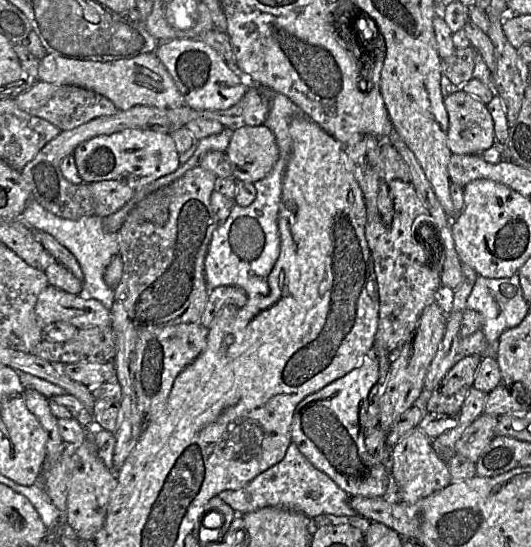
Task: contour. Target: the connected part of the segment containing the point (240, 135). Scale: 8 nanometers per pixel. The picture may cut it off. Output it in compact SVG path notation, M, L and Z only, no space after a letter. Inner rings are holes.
M261 124L233 130L225 154L233 178L254 184L271 172L279 149L272 131Z

